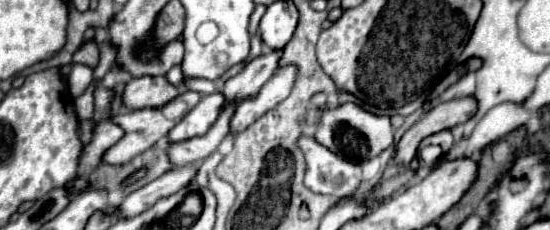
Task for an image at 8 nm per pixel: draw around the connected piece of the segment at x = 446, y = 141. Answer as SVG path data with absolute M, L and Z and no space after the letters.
M439 131L437 135L431 135L431 137L423 139L421 145L419 145L419 151L425 149L427 145L441 145L443 151L447 153L447 151L453 147L453 135L451 135L451 131Z

